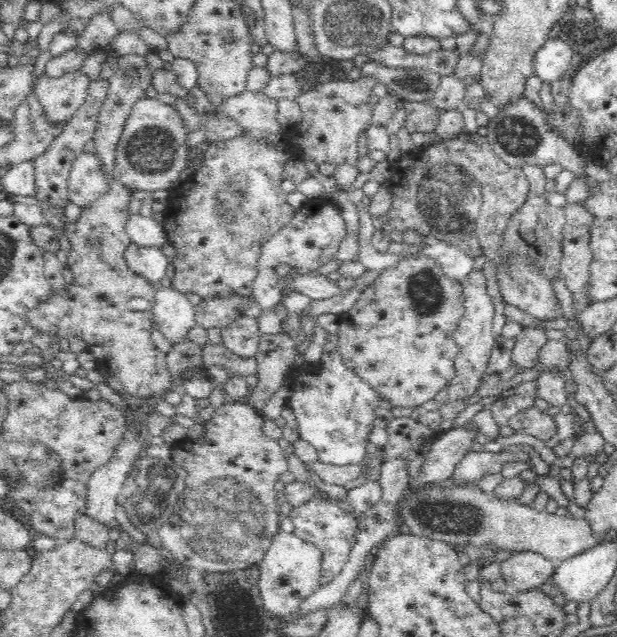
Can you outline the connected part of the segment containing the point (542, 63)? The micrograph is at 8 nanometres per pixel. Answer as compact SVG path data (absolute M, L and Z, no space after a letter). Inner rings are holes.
M549 38L537 51L534 74L545 82L553 82L570 70L574 49L559 38Z

